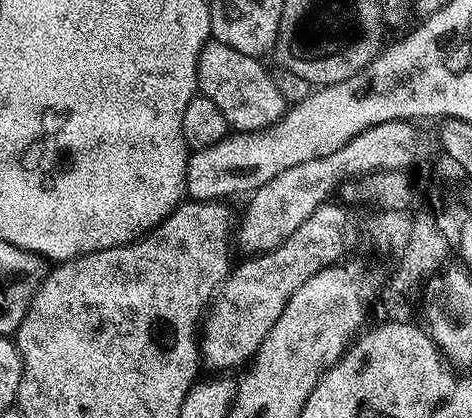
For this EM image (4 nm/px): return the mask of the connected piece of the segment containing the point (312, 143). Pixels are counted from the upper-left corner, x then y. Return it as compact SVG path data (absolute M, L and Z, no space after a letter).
M397 39L381 51L371 66L354 74L354 78L317 87L305 100L291 105L285 111L284 119L277 124L256 132L229 134L214 146L195 149L189 155L186 166L185 193L196 202L216 202L224 198L220 196L240 196L243 192L251 194L288 167L333 154L356 135L379 123L391 120L412 122L415 116L440 118L440 104L444 104L444 100L440 100L440 96L432 96L432 88L444 88L444 80L440 80L440 76L448 76L448 72L444 72L444 64L412 64L412 60L408 60L408 52L412 52L412 48Z

